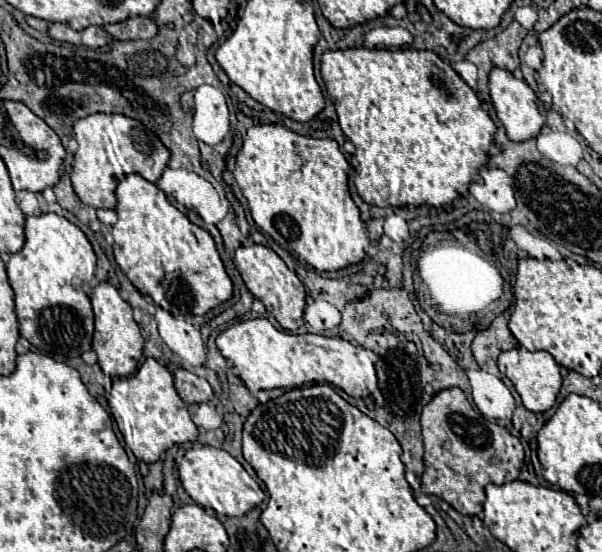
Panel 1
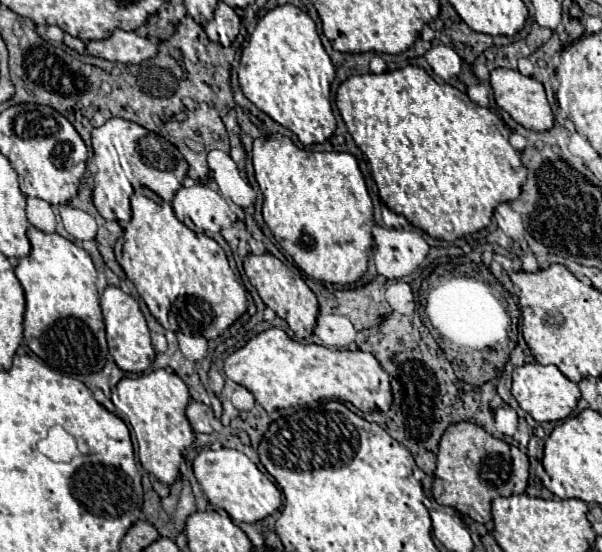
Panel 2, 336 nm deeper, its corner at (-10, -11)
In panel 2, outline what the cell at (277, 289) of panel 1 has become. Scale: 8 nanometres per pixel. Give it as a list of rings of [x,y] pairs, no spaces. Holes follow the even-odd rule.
[[[268,252],[262,256],[248,254],[244,258],[244,270],[246,270],[246,276],[250,278],[250,284],[256,286],[262,302],[268,308],[272,308],[282,320],[288,322],[296,340],[310,338],[316,318],[318,318],[318,300],[316,300],[314,292],[306,286],[306,282],[298,274],[294,274],[288,266],[284,266],[276,256],[268,254]]]

